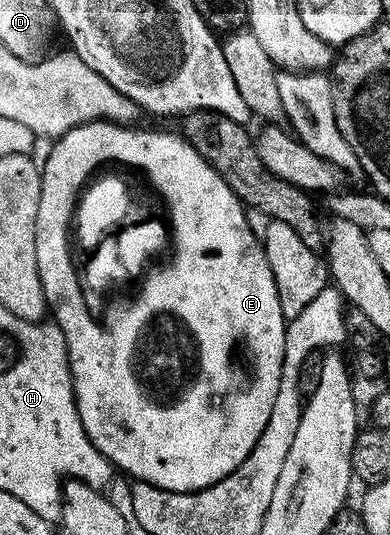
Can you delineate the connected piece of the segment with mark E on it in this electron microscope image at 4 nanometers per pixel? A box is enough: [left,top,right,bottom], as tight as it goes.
[40,121,286,493]

